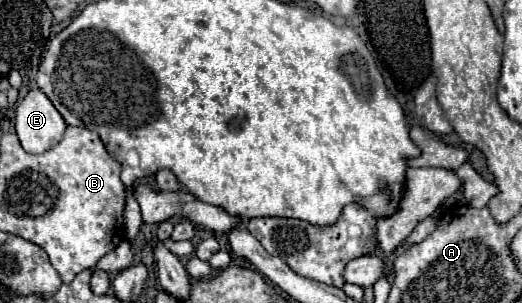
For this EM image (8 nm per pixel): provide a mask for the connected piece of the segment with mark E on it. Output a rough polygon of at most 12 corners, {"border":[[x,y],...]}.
{"border":[[40,88],[16,108],[16,132],[28,154],[64,136],[66,122]]}

